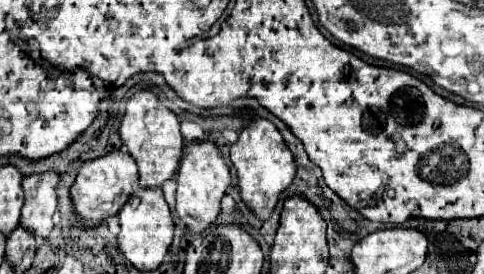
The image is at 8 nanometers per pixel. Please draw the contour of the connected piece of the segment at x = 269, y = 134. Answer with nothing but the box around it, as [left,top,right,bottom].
[231,118,295,220]

